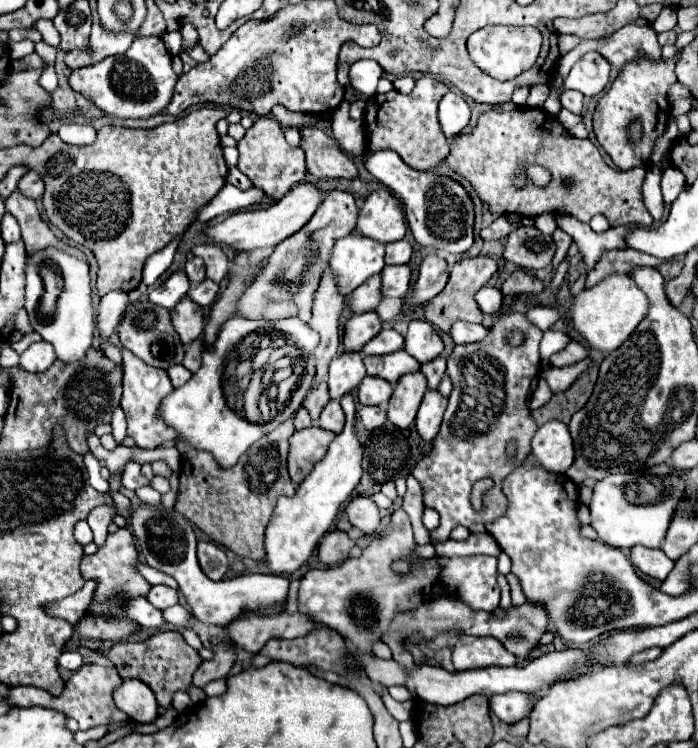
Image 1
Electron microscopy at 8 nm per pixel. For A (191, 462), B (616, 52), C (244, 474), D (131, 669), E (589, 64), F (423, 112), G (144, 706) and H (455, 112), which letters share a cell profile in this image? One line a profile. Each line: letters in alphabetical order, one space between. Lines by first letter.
A C
B
D
E
F
G
H

